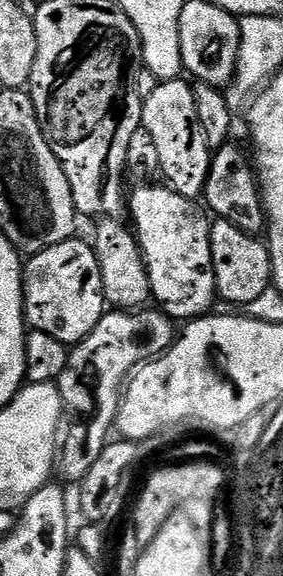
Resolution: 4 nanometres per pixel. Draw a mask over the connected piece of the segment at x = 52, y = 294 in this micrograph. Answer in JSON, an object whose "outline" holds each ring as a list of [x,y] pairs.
{"outline":[[[78,240],[56,243],[33,254],[22,271],[22,311],[27,326],[52,335],[52,339],[60,339],[67,347],[79,345],[108,309],[94,246],[89,240]]]}

